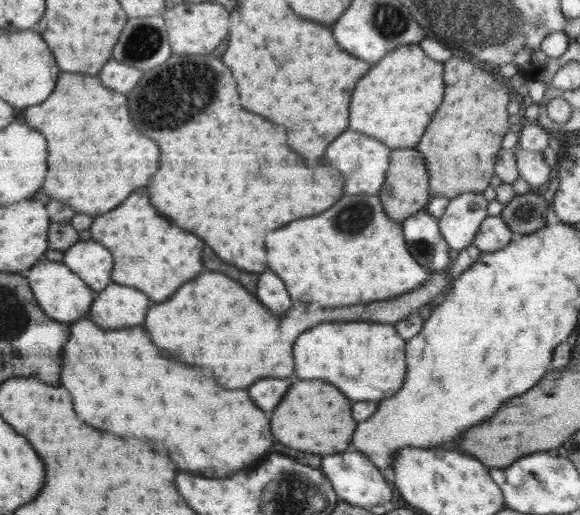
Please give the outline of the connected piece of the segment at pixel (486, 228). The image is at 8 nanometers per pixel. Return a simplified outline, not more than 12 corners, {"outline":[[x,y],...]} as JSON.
{"outline":[[499,215],[479,226],[472,244],[483,252],[511,242],[511,230]]}

